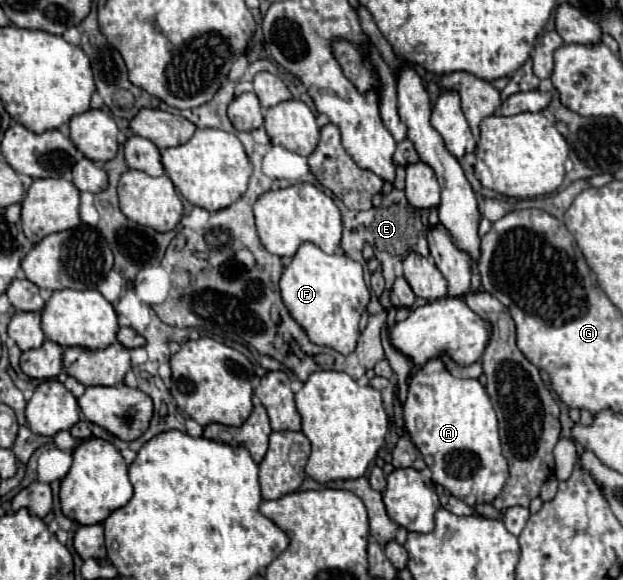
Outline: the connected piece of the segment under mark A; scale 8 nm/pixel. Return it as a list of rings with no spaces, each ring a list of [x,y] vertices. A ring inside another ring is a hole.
[[[440,359],[428,361],[410,381],[404,419],[410,441],[422,453],[434,483],[466,505],[490,503],[500,495],[508,479],[508,463],[502,455],[494,407],[478,379],[456,379]]]

